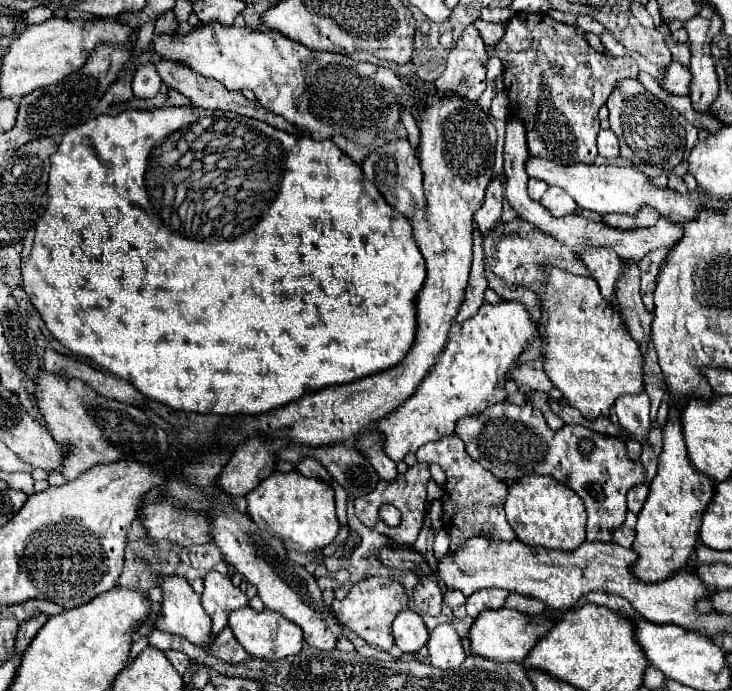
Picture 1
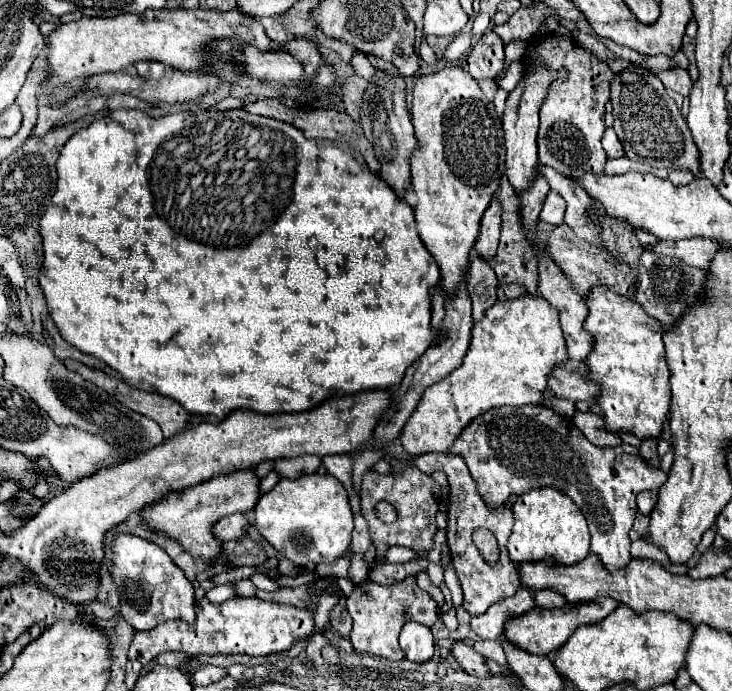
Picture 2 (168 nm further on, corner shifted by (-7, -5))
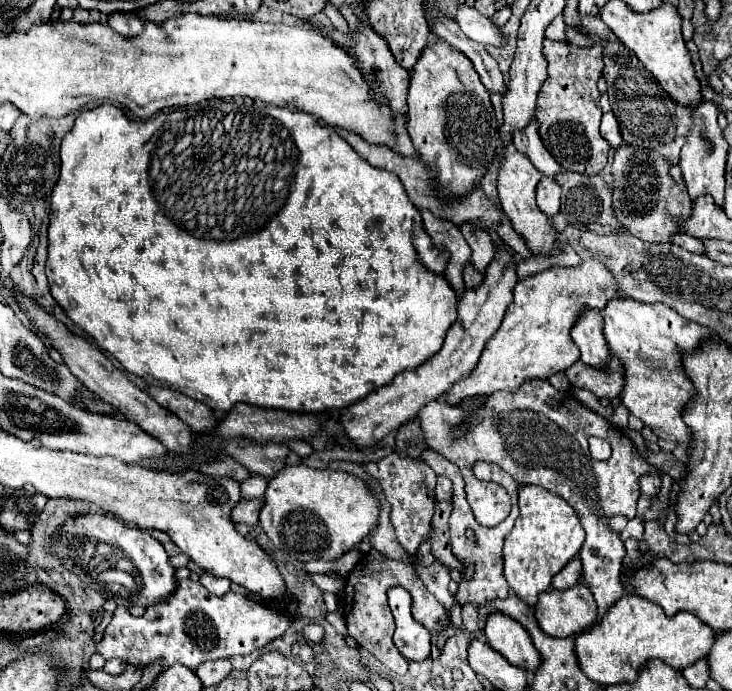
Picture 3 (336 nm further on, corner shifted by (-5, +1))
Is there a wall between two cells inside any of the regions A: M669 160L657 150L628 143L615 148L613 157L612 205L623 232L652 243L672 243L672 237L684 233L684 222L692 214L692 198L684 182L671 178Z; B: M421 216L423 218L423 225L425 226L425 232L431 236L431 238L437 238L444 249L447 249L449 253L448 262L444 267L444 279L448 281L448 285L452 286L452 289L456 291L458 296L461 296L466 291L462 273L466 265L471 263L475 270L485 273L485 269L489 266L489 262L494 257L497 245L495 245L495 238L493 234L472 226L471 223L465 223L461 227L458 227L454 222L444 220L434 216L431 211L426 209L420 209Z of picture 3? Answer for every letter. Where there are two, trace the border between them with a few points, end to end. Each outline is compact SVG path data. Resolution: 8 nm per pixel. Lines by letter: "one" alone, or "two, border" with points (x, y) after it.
A: one
B: two, border (460, 227), (460, 234), (470, 250), (470, 262)

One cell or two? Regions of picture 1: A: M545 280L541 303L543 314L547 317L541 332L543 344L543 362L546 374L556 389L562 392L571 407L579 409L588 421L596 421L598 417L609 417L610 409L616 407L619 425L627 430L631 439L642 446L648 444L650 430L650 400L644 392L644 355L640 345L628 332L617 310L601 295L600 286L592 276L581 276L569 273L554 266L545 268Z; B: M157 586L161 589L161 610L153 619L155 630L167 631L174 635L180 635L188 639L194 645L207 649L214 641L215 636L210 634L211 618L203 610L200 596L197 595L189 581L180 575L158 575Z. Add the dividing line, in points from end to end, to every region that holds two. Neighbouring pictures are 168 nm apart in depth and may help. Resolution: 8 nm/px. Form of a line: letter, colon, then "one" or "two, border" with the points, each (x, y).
A: two, border (643, 392), (622, 394), (615, 401), (615, 405)
B: one

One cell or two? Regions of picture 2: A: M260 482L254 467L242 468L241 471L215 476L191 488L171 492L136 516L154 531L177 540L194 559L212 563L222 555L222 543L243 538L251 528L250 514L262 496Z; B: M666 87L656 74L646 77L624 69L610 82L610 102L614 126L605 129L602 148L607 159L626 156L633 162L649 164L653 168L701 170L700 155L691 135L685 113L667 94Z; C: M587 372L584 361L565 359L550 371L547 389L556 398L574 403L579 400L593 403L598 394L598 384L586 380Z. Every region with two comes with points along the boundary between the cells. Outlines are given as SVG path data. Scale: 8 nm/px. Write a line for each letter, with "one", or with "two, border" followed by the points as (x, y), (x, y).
A: two, border (249, 514), (235, 512), (226, 515), (211, 527), (212, 535), (221, 543)
B: two, border (612, 126), (618, 140), (624, 154)
C: one

